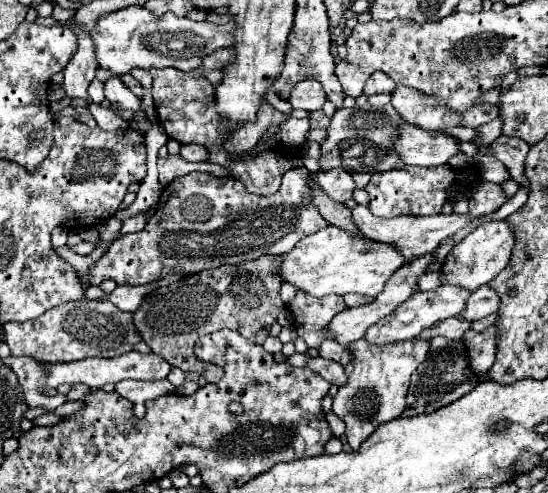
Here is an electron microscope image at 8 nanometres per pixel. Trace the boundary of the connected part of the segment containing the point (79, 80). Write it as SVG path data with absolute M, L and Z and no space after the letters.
M74 23L72 31L78 39L78 51L70 59L68 67L64 67L64 91L68 97L88 97L88 85L94 79L96 71L96 53L92 47L92 35L88 29L84 29L82 23Z

